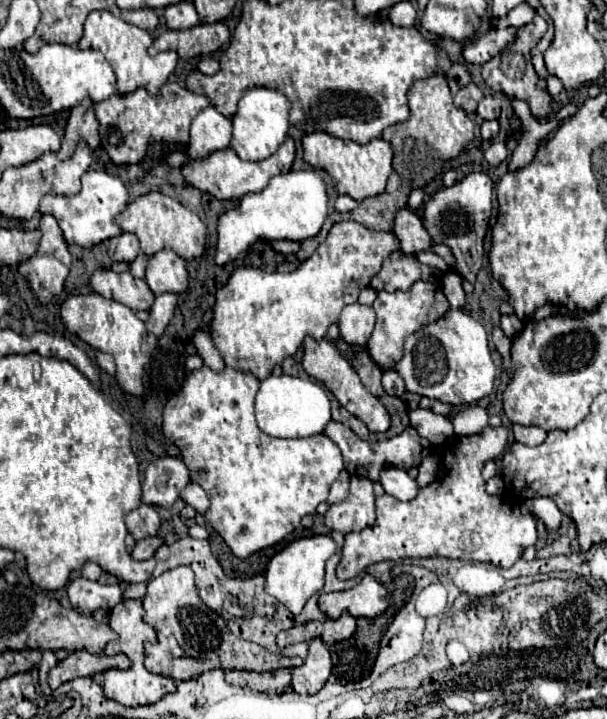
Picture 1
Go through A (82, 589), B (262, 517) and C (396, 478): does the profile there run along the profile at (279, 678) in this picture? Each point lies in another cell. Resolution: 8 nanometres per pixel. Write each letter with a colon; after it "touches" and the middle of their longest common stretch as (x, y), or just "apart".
A: apart
B: apart
C: apart

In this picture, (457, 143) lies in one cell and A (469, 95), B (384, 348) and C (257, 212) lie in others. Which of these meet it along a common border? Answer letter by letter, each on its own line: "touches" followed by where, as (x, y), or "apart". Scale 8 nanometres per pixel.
A: touches (458, 107)
B: apart
C: touches (325, 220)

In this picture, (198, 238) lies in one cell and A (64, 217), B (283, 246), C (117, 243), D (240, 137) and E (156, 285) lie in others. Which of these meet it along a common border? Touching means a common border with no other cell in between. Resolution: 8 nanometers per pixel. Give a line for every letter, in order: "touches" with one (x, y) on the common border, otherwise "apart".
A: touches (117, 214)
B: apart
C: touches (136, 236)
D: apart
E: touches (169, 249)

